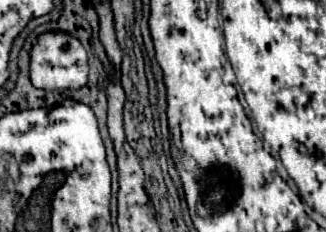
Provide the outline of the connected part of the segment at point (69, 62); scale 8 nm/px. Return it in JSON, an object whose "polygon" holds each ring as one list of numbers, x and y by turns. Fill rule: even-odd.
{"polygon":[[48,31,30,49,30,79,38,89,80,89,88,81,88,55,82,43,62,31]]}

